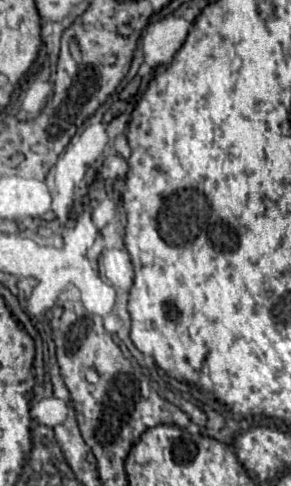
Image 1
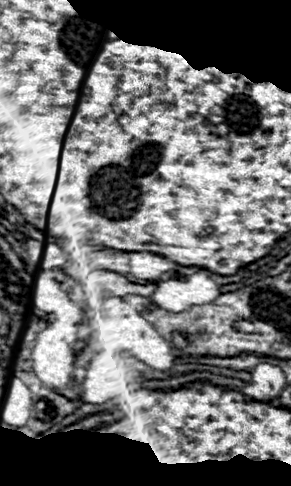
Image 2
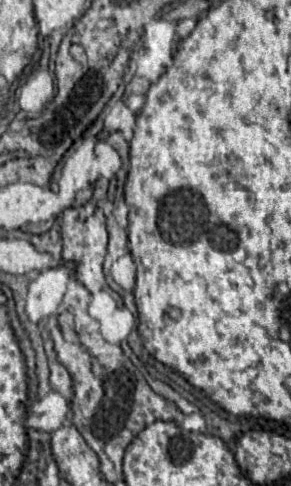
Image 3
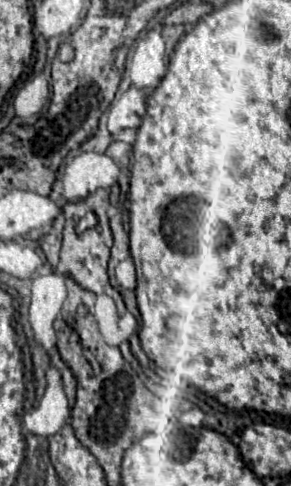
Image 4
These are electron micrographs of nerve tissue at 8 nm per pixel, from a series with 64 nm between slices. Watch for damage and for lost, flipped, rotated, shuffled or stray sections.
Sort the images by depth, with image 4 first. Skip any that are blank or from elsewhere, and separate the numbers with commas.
4, 3, 2, 1

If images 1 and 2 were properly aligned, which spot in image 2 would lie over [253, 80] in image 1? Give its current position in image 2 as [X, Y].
[26, 86]

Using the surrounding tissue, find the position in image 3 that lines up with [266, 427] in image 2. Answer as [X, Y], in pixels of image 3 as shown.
[3, 425]

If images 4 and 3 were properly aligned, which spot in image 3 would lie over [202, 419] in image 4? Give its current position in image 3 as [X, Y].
[201, 424]

